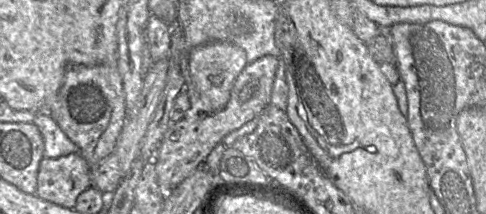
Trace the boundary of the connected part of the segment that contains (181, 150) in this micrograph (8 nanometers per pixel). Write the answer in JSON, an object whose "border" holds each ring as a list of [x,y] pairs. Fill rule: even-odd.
{"border":[[[178,19],[168,25],[170,31],[170,61],[179,65],[185,80],[185,89],[191,107],[177,123],[172,123],[161,141],[153,159],[157,174],[158,186],[164,196],[169,195],[180,183],[203,165],[208,155],[223,138],[232,131],[260,115],[271,104],[271,92],[279,65],[279,58],[266,55],[252,63],[247,63],[237,76],[231,89],[226,106],[220,111],[213,111],[209,104],[204,104],[199,89],[189,73],[188,53],[185,36]]]}

